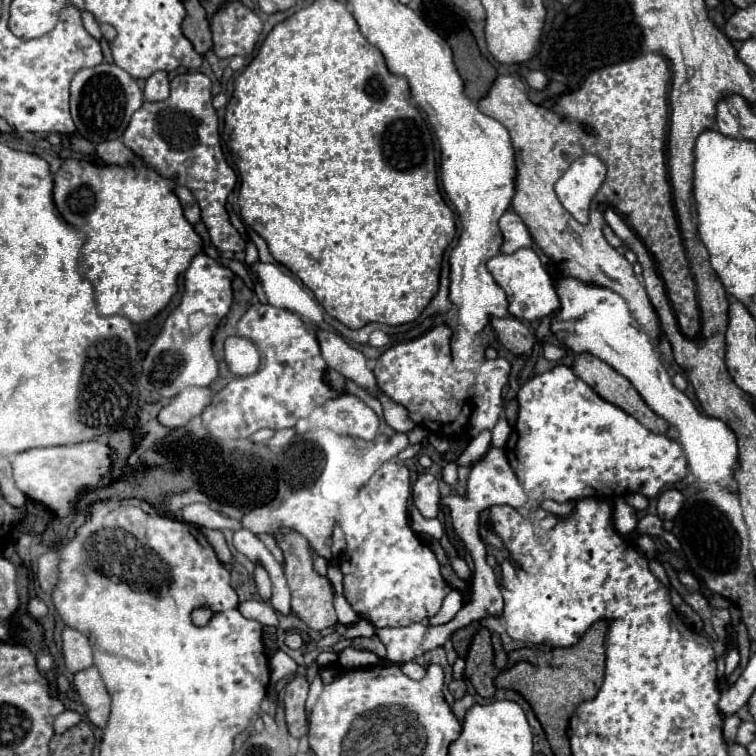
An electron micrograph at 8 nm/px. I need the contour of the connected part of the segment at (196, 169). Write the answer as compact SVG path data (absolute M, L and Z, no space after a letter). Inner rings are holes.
M181 73L171 81L171 95L165 101L143 101L141 109L137 109L123 133L123 143L137 155L141 157L147 165L157 169L163 177L175 177L179 185L197 191L193 193L195 199L199 201L203 223L209 229L211 243L219 251L243 251L245 241L237 233L237 229L229 221L229 211L225 209L227 205L227 195L233 191L237 183L235 171L227 165L223 151L221 151L221 141L219 141L219 119L217 111L211 105L211 81L205 73Z

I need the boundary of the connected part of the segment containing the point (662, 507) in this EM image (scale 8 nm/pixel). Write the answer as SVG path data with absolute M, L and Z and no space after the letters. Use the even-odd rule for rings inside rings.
M667 489L657 499L657 513L663 521L665 519L675 519L681 505L683 505L683 495L677 489Z

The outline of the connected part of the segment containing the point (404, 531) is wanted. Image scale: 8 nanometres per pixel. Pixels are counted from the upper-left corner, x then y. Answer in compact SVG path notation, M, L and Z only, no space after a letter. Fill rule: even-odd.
M387 461L381 469L359 489L359 493L341 507L339 525L345 533L347 549L339 559L343 571L345 597L349 597L351 607L357 615L363 615L375 627L405 627L417 621L425 621L441 609L445 595L451 591L447 581L439 571L437 557L429 547L425 547L407 519L407 501L411 495L411 475L401 463Z

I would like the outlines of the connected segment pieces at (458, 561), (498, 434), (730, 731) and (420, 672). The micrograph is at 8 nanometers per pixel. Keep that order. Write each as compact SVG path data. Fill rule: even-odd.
M461 557L451 559L451 567L453 567L453 571L459 575L459 579L463 579L463 581L469 581L469 579L471 579L471 571L469 571L465 559L461 559Z
M499 417L497 425L491 429L491 433L493 433L493 441L491 441L493 447L503 449L505 443L507 443L507 439L509 439L509 435L511 435L511 425L507 423L505 417Z
M737 715L733 717L727 717L725 719L725 725L723 725L723 735L725 735L725 741L727 745L733 745L735 743L735 735L737 735L737 727L739 727L741 719Z
M403 663L401 665L403 673L411 679L423 679L425 677L425 667L423 665L417 665L417 663Z

